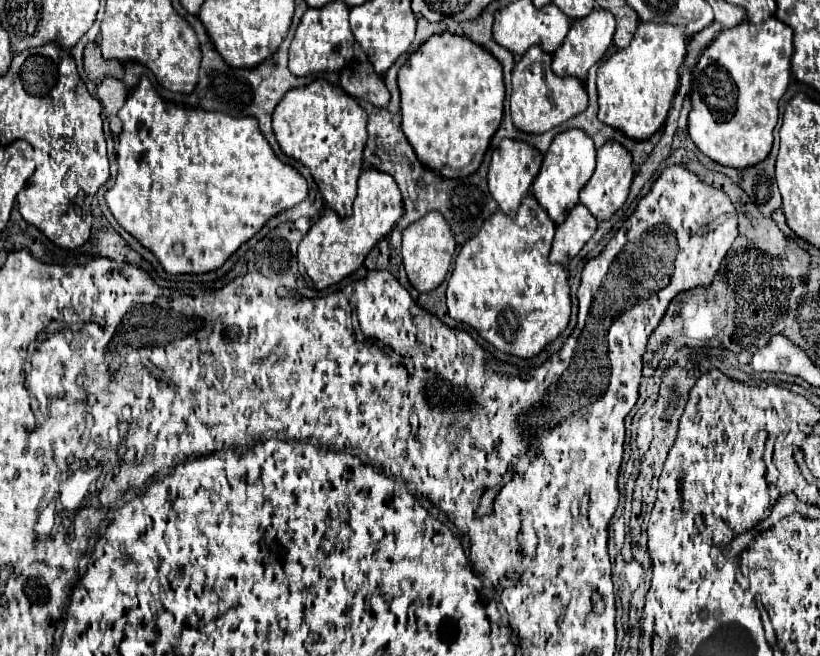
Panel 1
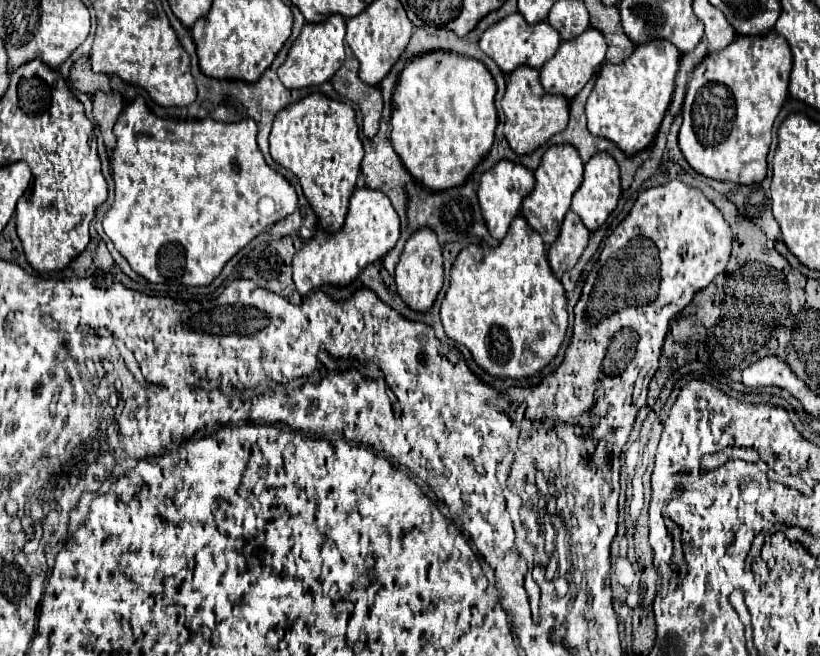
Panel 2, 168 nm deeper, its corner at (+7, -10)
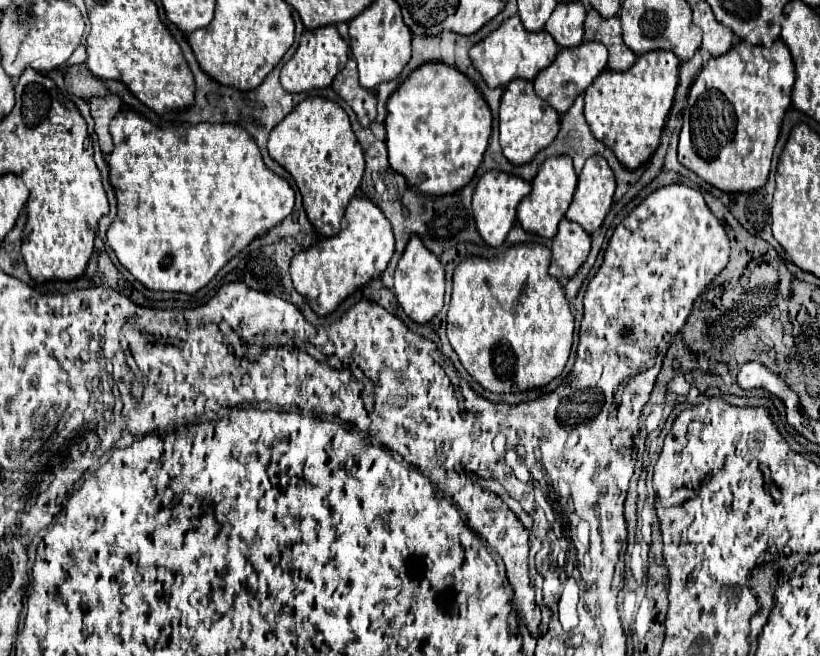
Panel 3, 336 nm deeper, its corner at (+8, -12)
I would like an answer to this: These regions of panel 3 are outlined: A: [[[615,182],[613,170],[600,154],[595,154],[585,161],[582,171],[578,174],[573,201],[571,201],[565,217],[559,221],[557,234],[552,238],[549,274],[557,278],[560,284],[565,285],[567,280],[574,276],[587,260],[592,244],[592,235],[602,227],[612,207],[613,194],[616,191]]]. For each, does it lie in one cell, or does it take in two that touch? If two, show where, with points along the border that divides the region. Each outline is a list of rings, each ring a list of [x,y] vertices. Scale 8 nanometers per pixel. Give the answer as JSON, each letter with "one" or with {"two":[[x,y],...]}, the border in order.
{"A":{"two":[[565,217],[578,223],[591,235]]}}

